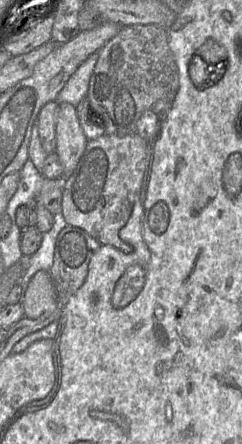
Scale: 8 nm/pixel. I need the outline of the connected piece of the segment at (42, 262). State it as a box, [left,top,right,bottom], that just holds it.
[20,211,67,297]

